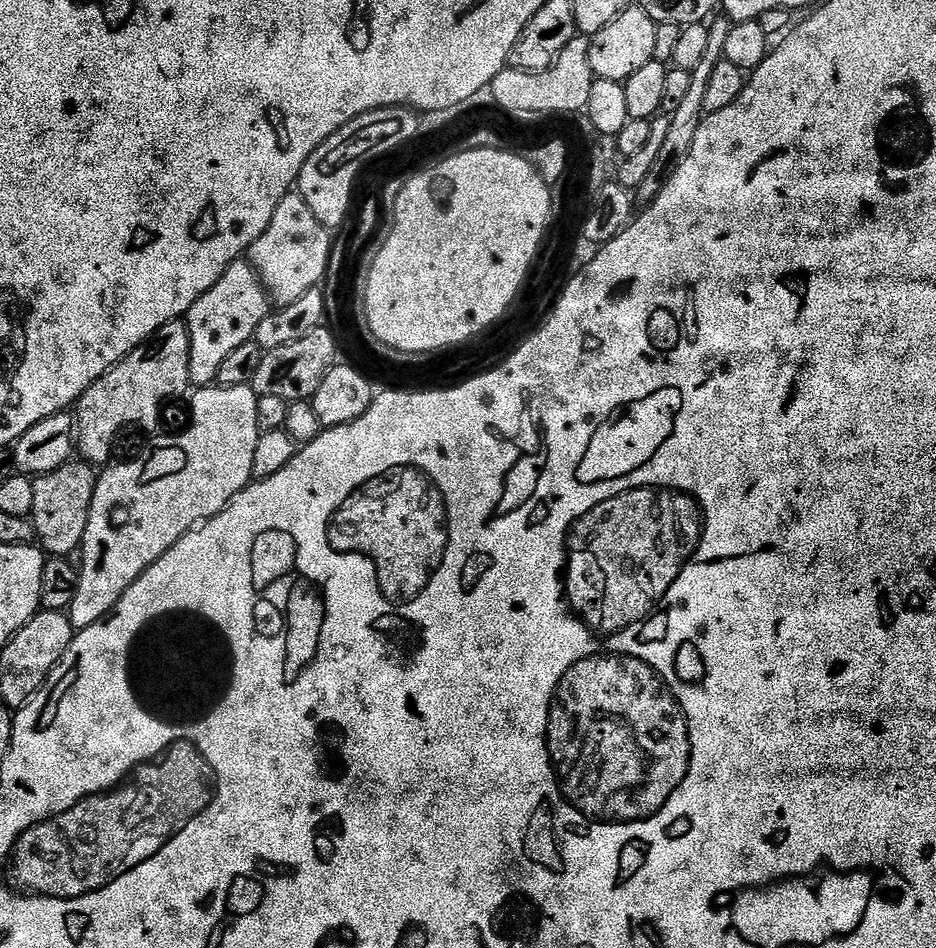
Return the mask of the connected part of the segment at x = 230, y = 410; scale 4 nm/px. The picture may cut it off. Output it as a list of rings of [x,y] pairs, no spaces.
[[[246,384],[229,388],[200,386],[195,391],[191,393],[192,425],[185,432],[177,436],[164,436],[141,456],[125,464],[113,463],[97,475],[94,502],[90,506],[90,522],[86,526],[78,559],[78,594],[74,594],[72,607],[66,612],[73,629],[97,624],[109,615],[122,594],[126,594],[135,580],[147,568],[154,566],[154,562],[158,562],[158,558],[162,558],[170,546],[177,544],[188,532],[210,517],[218,515],[252,480],[254,450],[262,431],[258,422],[260,397]]]

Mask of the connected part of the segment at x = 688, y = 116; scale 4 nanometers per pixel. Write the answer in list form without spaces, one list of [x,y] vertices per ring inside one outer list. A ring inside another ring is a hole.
[[[719,19],[711,21],[708,29],[710,42],[706,45],[706,55],[702,57],[702,62],[698,62],[698,66],[692,72],[690,90],[686,93],[686,99],[680,103],[678,110],[674,110],[670,114],[670,131],[667,132],[665,141],[662,142],[662,150],[658,154],[658,159],[654,162],[650,174],[646,174],[646,182],[642,182],[642,186],[638,189],[638,196],[641,201],[650,202],[658,195],[664,183],[674,174],[674,170],[678,166],[682,166],[682,162],[686,162],[686,154],[690,154],[690,146],[694,146],[694,134],[698,134],[698,126],[704,121],[706,115],[704,110],[706,85],[710,82],[714,66],[718,66],[718,62],[724,59],[726,38],[729,37],[733,26],[731,20]]]

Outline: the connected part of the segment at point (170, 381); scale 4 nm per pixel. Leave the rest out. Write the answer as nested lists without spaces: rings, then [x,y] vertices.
[[[178,319],[158,329],[145,344],[140,344],[133,352],[126,354],[122,362],[118,362],[109,372],[102,374],[102,378],[98,378],[98,382],[94,382],[90,390],[80,395],[74,405],[74,444],[79,455],[93,466],[107,465],[113,459],[112,443],[127,424],[141,424],[144,428],[158,427],[164,403],[182,395],[184,391],[187,393],[191,384],[190,334],[187,323]]]

